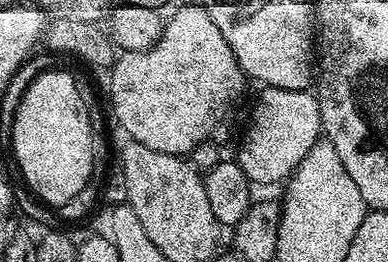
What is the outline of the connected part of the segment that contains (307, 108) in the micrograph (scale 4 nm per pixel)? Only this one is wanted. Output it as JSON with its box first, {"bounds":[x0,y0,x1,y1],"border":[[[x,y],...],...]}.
{"bounds":[236,88,322,184],"border":[[[265,88],[258,104],[250,115],[250,128],[246,140],[236,155],[236,162],[242,167],[251,184],[278,183],[289,180],[294,170],[304,161],[308,149],[320,141],[322,118],[318,96],[313,90]]]}

